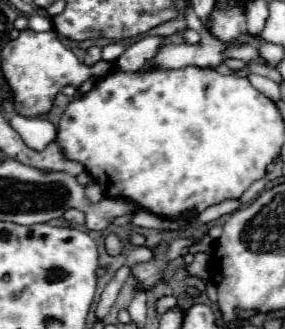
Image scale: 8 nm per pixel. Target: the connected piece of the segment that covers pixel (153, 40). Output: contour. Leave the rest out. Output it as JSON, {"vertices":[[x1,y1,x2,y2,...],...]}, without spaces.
{"vertices":[[145,37,137,43,133,43,119,59,117,69,121,71,139,71,149,59,153,59,159,49,165,45,163,37]]}

